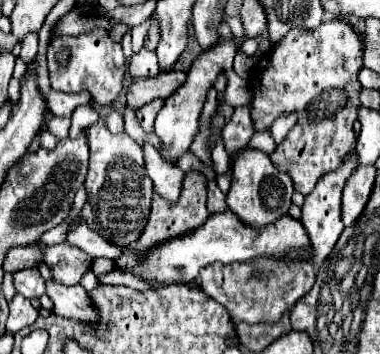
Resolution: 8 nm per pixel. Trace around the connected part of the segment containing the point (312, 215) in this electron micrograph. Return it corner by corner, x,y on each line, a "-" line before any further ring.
351,152
345,156
343,164
333,170
333,172
327,172
319,178
315,190
305,196
305,204
303,204
303,214
301,214
301,224
305,226
307,234
309,234
309,240
311,240
311,264
315,268
319,268
325,258
329,256
329,252
333,250
333,246
337,244
337,238
341,234
341,230
345,228
343,222
341,222
341,190
345,186
345,180
351,176
351,172
357,168
357,152

